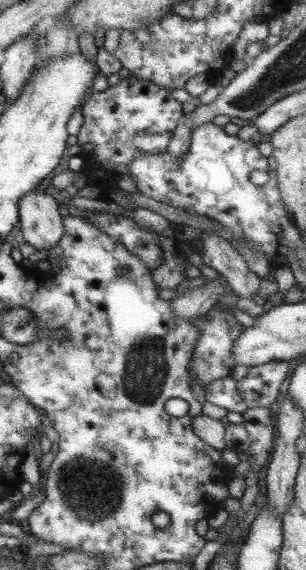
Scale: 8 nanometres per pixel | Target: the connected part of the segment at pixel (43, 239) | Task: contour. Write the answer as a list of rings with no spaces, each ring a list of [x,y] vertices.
[[[37,190],[26,192],[17,202],[18,221],[23,240],[39,250],[53,248],[63,236],[59,202],[53,195]]]

